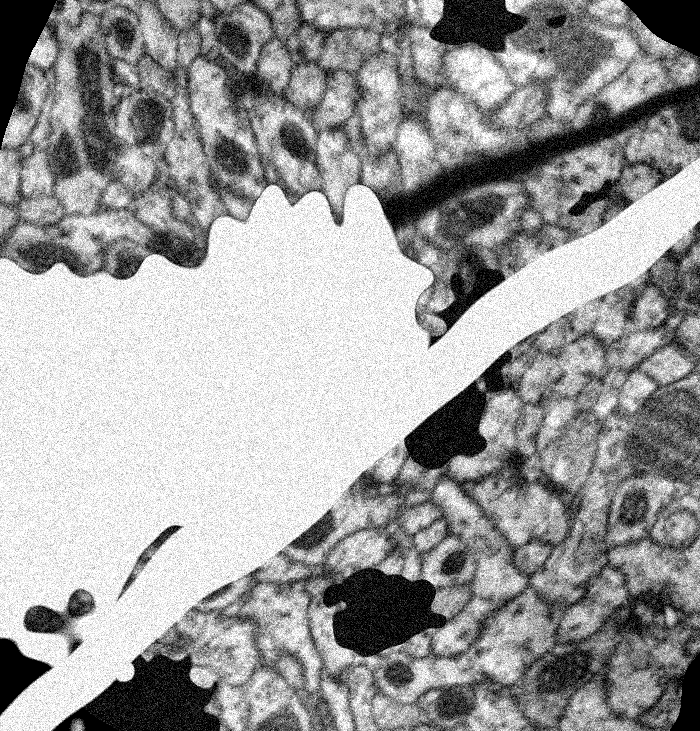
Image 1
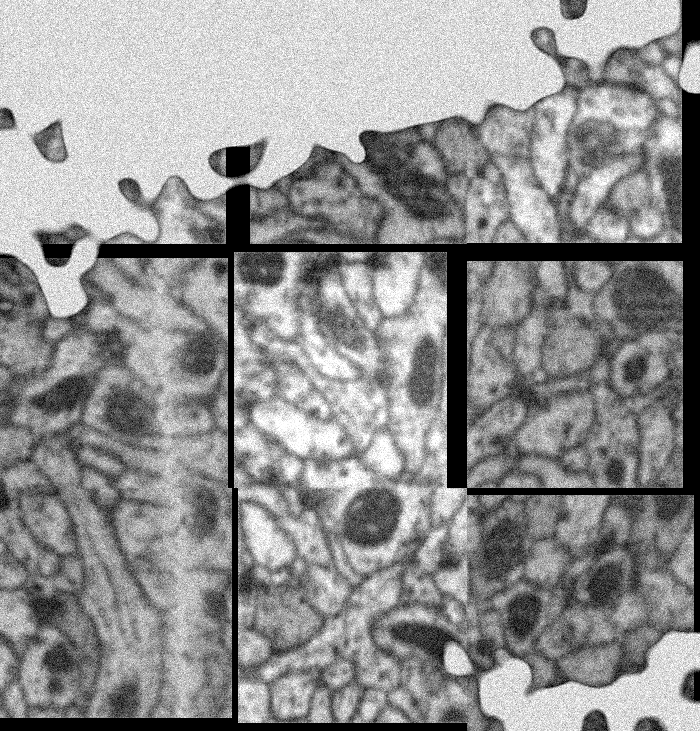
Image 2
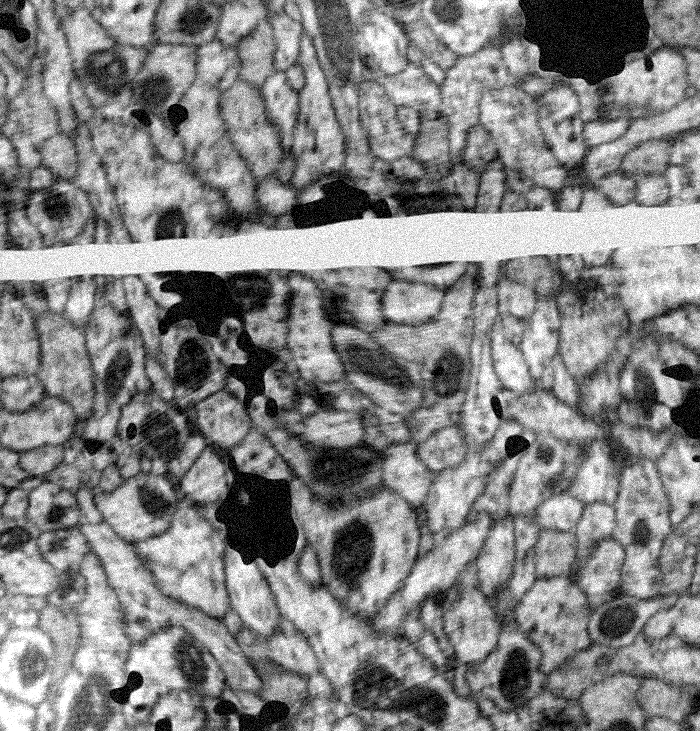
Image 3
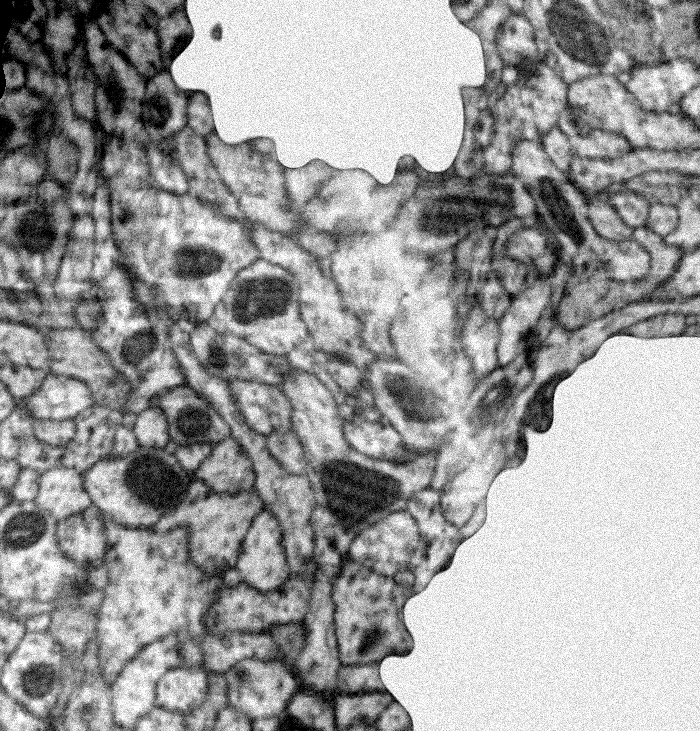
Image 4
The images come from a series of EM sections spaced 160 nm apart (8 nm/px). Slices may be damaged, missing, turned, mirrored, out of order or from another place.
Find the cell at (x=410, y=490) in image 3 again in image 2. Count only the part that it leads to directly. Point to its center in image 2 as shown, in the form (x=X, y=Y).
(x=385, y=456)

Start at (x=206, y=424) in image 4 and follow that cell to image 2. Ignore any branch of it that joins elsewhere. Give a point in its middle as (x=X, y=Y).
(x=120, y=408)

